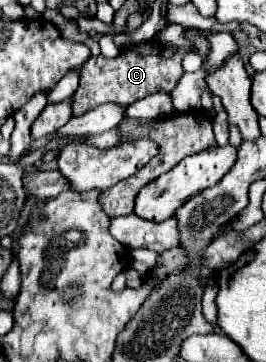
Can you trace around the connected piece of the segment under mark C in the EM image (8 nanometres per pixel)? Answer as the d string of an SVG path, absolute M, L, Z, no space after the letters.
M147 41L123 47L119 55L113 59L105 55L89 57L89 61L85 61L85 65L81 67L79 89L72 96L72 115L79 117L103 103L117 103L127 107L153 93L171 93L185 73L183 57L189 51L191 51L189 47L177 47L171 57L163 57L163 45Z

